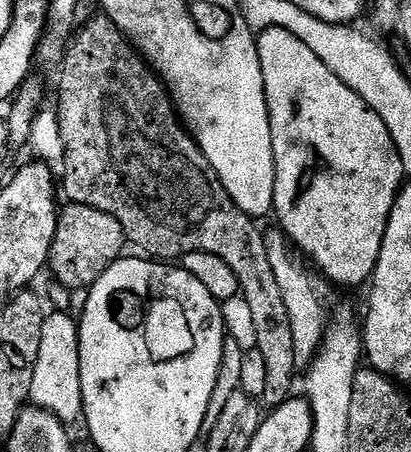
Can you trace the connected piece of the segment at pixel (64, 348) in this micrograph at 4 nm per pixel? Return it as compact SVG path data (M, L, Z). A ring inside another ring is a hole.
M62 312L47 313L41 328L40 351L29 389L30 402L67 424L83 417L83 394L80 388L79 336L77 319Z

